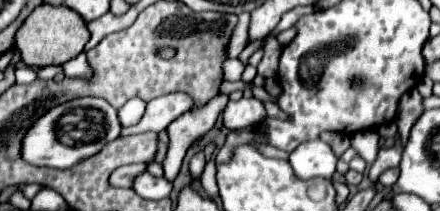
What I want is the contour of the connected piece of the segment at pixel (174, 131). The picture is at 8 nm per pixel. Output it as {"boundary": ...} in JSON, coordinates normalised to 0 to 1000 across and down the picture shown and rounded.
{"boundary":[[[509,445],[491,455],[473,493],[455,502],[450,521],[432,521],[432,531],[395,559],[382,588],[377,616],[382,616],[386,682],[382,682],[377,749],[368,768],[377,853],[391,863],[405,834],[418,730],[427,720],[432,682],[441,673],[441,654],[455,654],[459,635],[468,635],[486,607],[486,578],[514,493],[518,493],[518,455],[509,455]]]}

